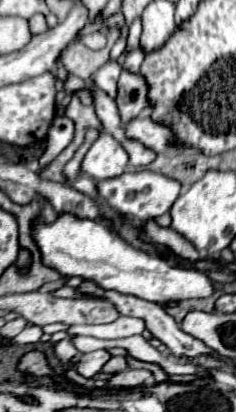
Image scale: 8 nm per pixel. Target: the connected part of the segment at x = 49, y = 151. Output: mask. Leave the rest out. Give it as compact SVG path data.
M55 115L47 137L45 137L45 151L39 157L39 169L43 171L73 139L73 121L65 115Z

